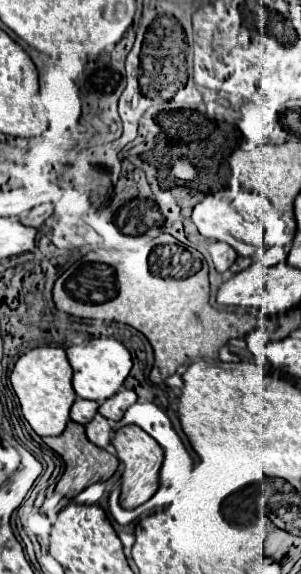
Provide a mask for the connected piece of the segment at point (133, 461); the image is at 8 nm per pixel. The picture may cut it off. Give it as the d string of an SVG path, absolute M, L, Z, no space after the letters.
M124 425L114 433L112 445L116 447L118 459L126 465L126 487L124 487L124 475L122 475L122 495L120 495L120 505L126 509L136 509L138 505L146 503L156 491L158 491L158 477L160 477L160 467L164 463L164 451L162 447L138 425Z

